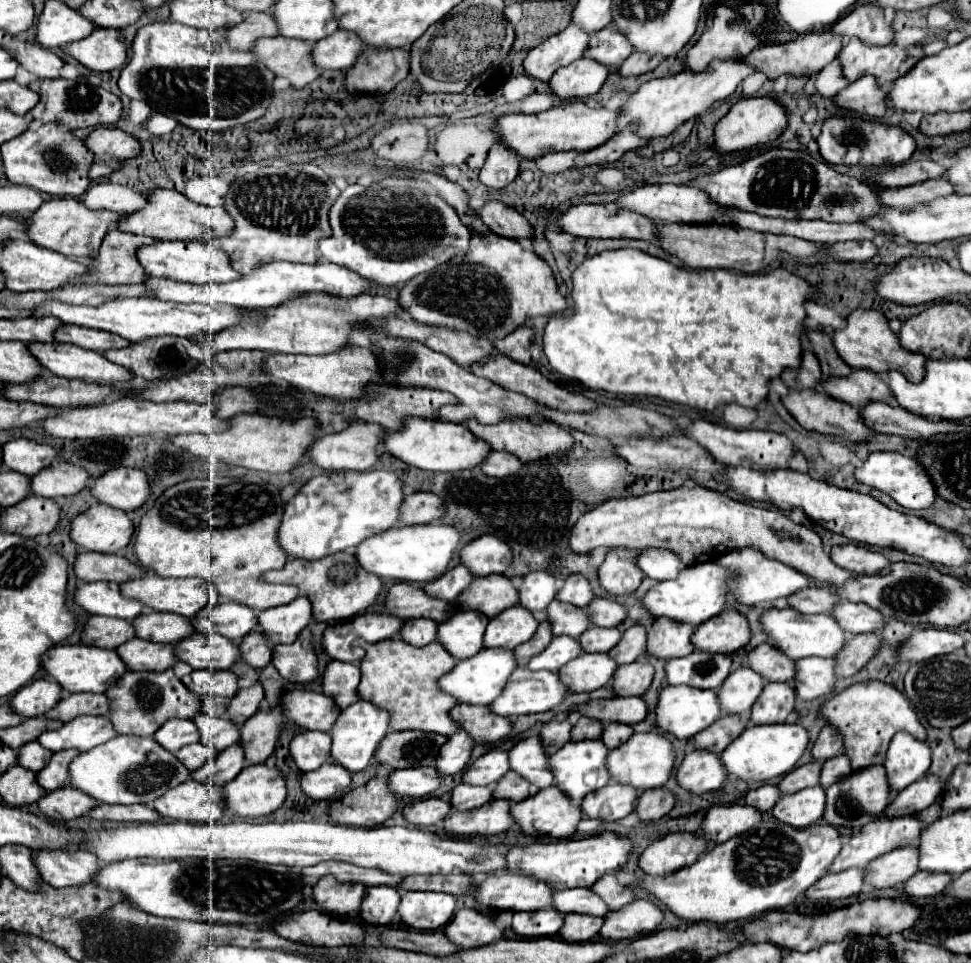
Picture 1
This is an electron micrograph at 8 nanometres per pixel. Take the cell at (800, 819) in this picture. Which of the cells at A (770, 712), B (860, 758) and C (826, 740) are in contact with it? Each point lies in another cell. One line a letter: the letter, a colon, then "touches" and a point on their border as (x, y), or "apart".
A: apart
B: apart
C: apart

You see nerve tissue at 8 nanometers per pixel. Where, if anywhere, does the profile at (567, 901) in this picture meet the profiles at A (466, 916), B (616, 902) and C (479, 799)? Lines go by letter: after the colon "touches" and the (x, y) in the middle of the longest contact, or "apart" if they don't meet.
A: apart
B: touches (601, 899)
C: apart

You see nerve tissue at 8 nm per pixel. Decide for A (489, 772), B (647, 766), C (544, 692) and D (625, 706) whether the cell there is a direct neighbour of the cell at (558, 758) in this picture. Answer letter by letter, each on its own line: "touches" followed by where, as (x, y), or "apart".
A: apart
B: touches (607, 767)
C: apart
D: apart

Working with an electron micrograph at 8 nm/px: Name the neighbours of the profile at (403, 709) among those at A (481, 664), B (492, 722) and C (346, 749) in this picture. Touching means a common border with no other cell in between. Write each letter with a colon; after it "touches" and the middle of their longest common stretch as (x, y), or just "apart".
A: touches (444, 690)
B: touches (452, 717)
C: touches (379, 707)

